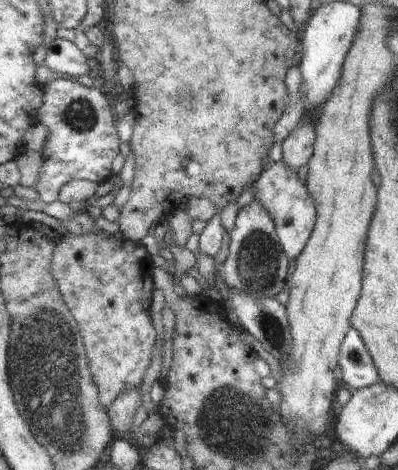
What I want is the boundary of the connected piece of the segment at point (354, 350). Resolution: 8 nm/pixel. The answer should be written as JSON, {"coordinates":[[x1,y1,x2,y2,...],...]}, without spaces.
{"coordinates":[[353,327,348,330,340,346,338,366,342,370,341,383,352,390,381,383,374,361,360,334]]}

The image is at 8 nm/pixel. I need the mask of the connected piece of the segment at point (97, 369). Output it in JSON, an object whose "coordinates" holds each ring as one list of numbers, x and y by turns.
{"coordinates":[[100,230,74,235,74,238,63,240,54,252,52,274,58,280,60,292,63,292,68,308,71,308,72,314,78,319,85,338,92,372,100,388,102,404,109,411,122,392,126,392,132,386,134,388,144,386,148,368,154,362,159,336,150,313,154,290,156,290,156,280,154,280,156,264,152,260,152,255,142,241,128,240,124,234,106,236]]}

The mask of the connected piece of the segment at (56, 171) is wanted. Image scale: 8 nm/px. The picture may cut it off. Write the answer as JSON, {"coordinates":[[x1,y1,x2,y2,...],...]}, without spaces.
{"coordinates":[[63,76,44,87,46,94,38,119,50,130,50,136,42,152,44,168,36,189,43,201,50,204,60,200,62,188,72,180,84,179,97,183,109,180,114,175,112,166,120,154,122,140,119,117,100,84,89,88,77,79]]}

